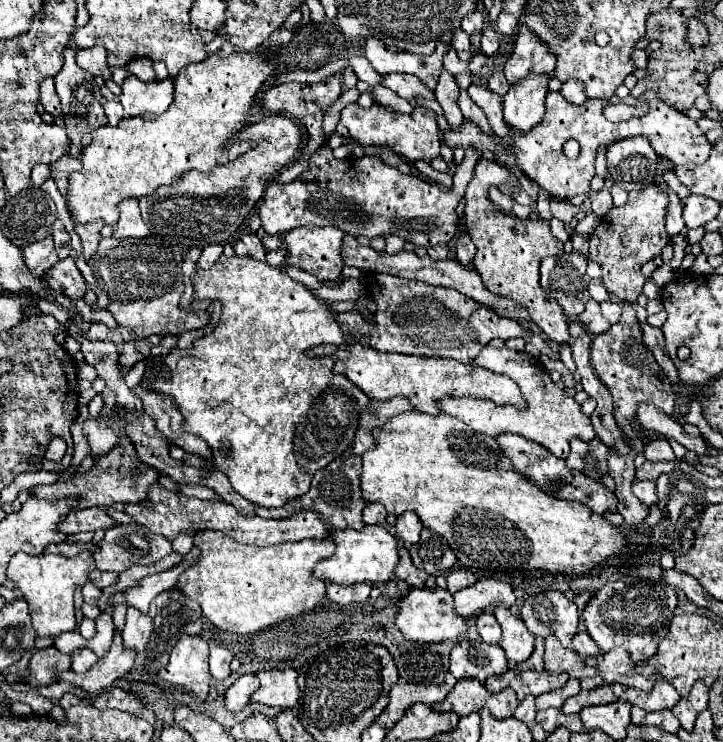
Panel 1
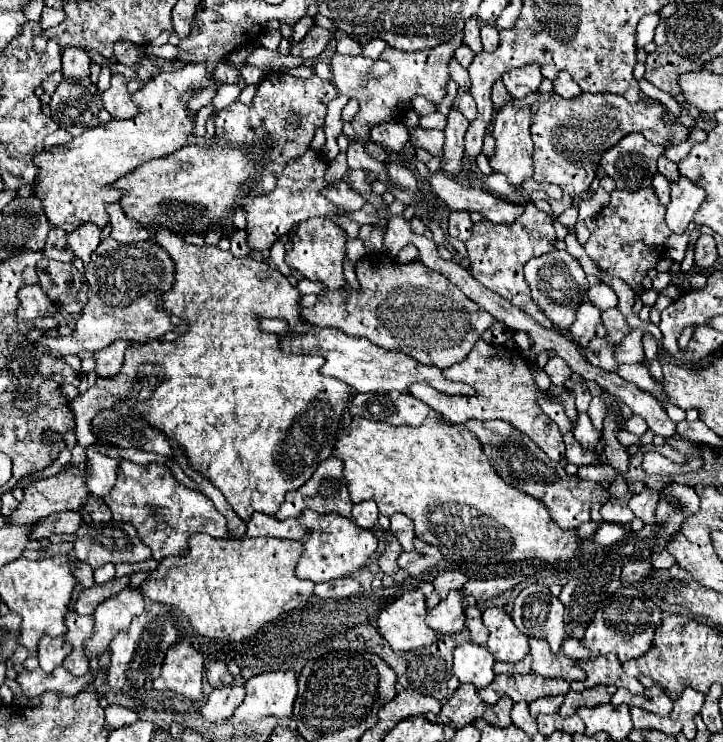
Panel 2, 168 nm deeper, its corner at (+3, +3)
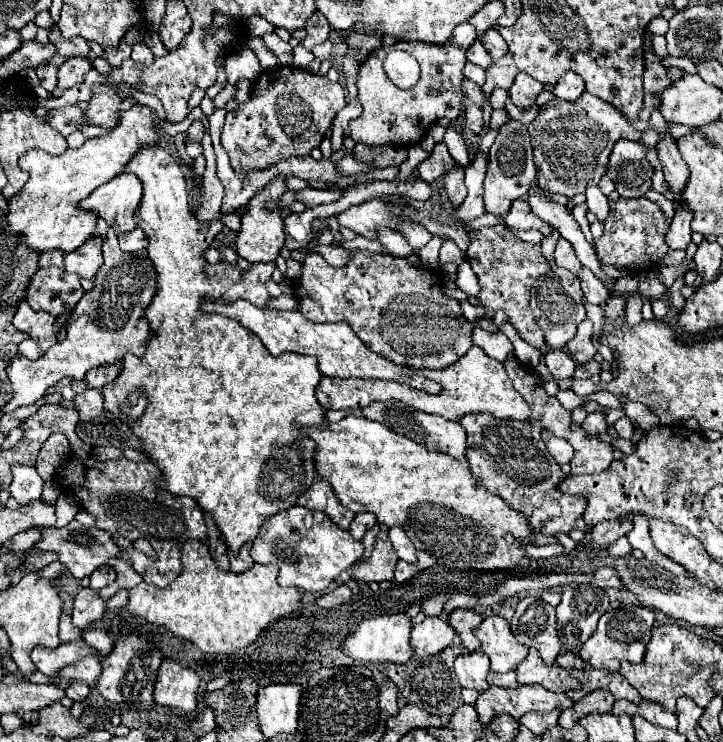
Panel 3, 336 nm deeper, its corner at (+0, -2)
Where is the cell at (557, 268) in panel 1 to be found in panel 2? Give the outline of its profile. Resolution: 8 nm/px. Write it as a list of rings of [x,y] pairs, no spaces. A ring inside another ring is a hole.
[[[551,251],[541,257],[533,257],[525,265],[525,279],[531,287],[531,295],[533,295],[535,303],[539,303],[539,307],[545,311],[545,315],[561,331],[567,331],[569,325],[575,321],[575,311],[579,309],[579,303],[587,301],[589,283],[587,283],[587,277],[585,277],[585,271],[583,271],[579,259],[575,259],[567,251]],[[567,287],[573,287],[573,289],[567,289]]]

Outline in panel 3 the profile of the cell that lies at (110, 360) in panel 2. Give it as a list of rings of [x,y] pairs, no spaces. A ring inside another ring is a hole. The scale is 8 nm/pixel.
[[[120,362],[114,364],[114,366],[94,368],[94,370],[90,370],[90,372],[84,376],[84,380],[86,380],[86,384],[88,384],[90,388],[102,388],[102,386],[110,384],[110,382],[120,374],[120,370],[122,370]]]

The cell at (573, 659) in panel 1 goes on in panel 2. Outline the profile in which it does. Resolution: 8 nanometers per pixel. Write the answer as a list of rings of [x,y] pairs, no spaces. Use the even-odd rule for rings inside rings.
[[[531,639],[531,669],[543,677],[561,677],[565,681],[583,681],[587,673],[565,653],[551,653],[549,643],[545,639]]]

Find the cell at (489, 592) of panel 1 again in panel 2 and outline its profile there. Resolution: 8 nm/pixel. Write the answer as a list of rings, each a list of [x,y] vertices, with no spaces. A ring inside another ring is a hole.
[[[457,589],[447,595],[437,607],[431,609],[431,615],[427,615],[427,623],[435,627],[441,635],[459,633],[465,625],[465,591]]]

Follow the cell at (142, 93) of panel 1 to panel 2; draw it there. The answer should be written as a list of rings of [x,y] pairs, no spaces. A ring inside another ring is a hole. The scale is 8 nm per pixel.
[[[113,75],[111,87],[103,91],[103,105],[115,119],[131,119],[139,113],[131,93],[127,91],[127,81],[123,75]]]

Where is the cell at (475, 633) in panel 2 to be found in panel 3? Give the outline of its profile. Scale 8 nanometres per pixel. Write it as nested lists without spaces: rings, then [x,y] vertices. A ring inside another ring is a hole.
[[[454,610],[448,616],[448,624],[454,628],[454,632],[460,636],[462,646],[466,652],[476,652],[480,648],[478,638],[474,636],[474,628],[478,628],[482,622],[482,616],[476,610]]]

